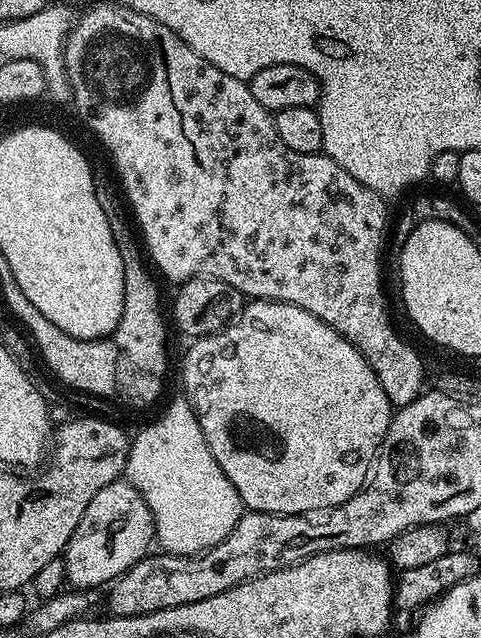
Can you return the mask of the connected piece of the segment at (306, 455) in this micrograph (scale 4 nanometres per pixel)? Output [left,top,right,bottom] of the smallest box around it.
[183,300,393,516]

